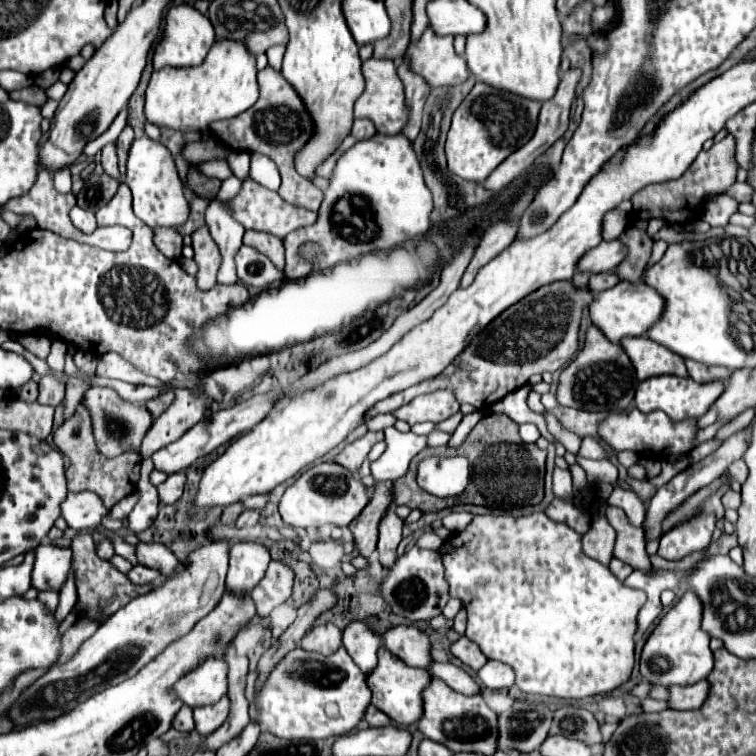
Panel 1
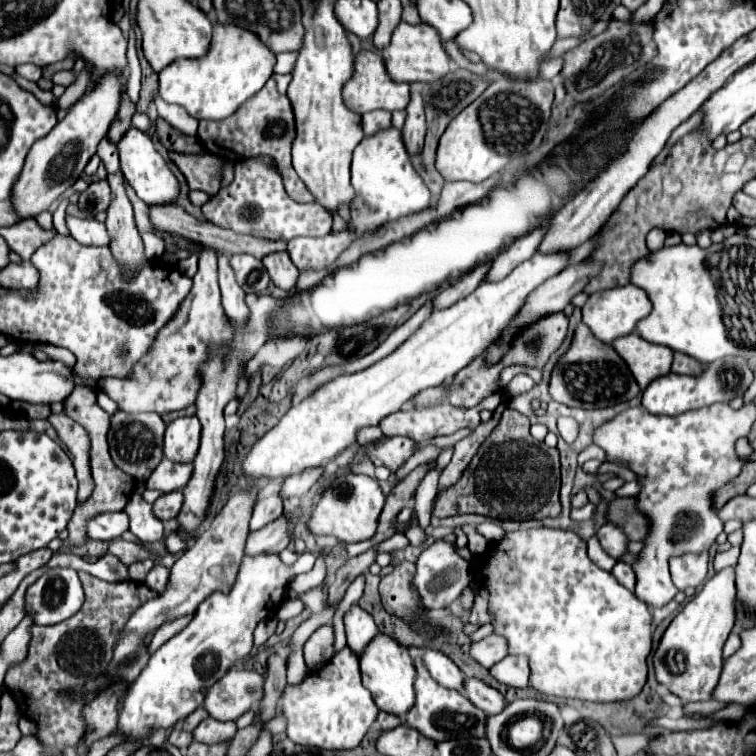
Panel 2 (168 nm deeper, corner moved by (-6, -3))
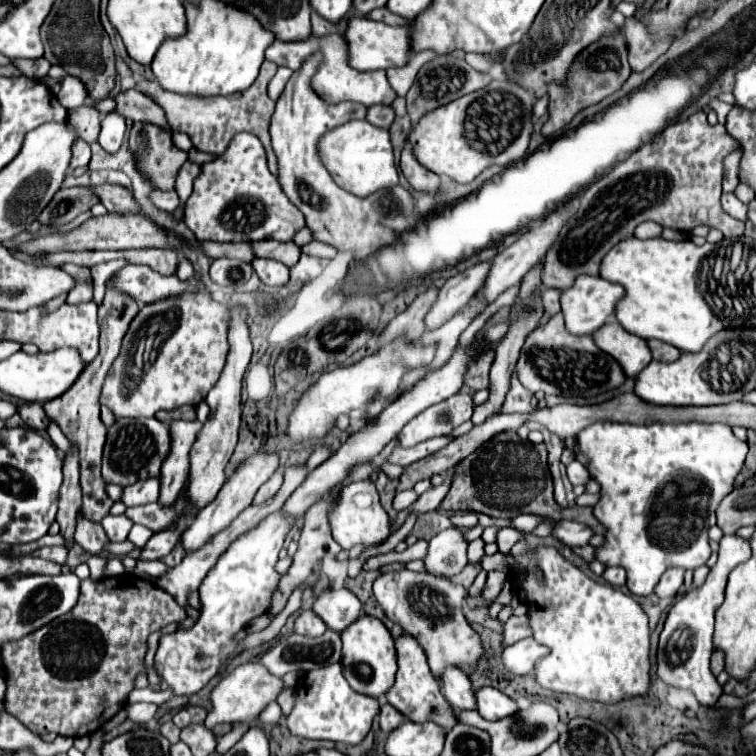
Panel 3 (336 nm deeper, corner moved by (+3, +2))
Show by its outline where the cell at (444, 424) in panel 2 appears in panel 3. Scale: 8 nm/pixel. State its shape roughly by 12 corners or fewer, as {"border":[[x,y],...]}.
{"border":[[452,395],[410,419],[402,447],[450,435],[472,417],[470,395]]}

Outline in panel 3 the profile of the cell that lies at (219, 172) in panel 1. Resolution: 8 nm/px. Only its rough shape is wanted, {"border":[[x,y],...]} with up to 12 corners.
{"border":[[132,123],[128,149],[150,187],[174,189],[188,159],[172,131]]}

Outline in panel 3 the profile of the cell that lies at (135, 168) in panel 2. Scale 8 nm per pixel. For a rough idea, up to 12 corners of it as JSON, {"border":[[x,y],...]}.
{"border":[[116,111],[100,121],[98,143],[114,153],[124,141],[126,123]]}

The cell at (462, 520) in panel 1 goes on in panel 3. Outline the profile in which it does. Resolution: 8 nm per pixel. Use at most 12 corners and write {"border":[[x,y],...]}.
{"border":[[502,529],[498,533],[500,553],[510,549],[524,539],[522,531]]}

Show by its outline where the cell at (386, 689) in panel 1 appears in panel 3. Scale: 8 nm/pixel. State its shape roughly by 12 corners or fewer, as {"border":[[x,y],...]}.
{"border":[[362,615],[342,639],[342,673],[362,695],[394,685],[390,631]]}

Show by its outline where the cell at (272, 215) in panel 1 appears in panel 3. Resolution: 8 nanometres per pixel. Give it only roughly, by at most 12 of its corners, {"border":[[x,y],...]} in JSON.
{"border":[[238,133],[184,207],[198,241],[292,241],[304,215]]}

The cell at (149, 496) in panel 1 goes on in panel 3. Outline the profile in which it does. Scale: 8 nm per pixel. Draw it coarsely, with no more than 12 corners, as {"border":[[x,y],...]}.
{"border":[[134,525],[130,529],[128,541],[142,549],[150,539],[152,531]]}

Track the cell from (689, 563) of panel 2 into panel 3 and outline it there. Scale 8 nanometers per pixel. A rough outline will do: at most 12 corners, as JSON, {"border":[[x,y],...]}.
{"border":[[668,569],[654,593],[660,599],[676,597],[684,569]]}

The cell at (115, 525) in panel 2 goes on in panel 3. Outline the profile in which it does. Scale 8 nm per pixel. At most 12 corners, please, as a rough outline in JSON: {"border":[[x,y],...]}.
{"border":[[106,515],[102,527],[110,541],[126,541],[132,523],[126,515]]}

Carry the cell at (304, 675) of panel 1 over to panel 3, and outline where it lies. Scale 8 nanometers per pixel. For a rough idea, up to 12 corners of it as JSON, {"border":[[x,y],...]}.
{"border":[[342,665],[296,683],[292,735],[358,745],[378,699],[356,693]]}

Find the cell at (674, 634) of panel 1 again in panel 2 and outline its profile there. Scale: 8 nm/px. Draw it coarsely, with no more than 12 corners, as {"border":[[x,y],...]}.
{"border":[[735,570],[671,620],[653,668],[683,702],[709,700],[735,626]]}

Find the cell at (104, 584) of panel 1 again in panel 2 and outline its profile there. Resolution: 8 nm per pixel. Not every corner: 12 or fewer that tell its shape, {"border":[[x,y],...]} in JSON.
{"border":[[79,572],[83,608],[33,626],[5,676],[39,740],[83,734],[59,690],[101,674],[133,610],[157,592]]}

